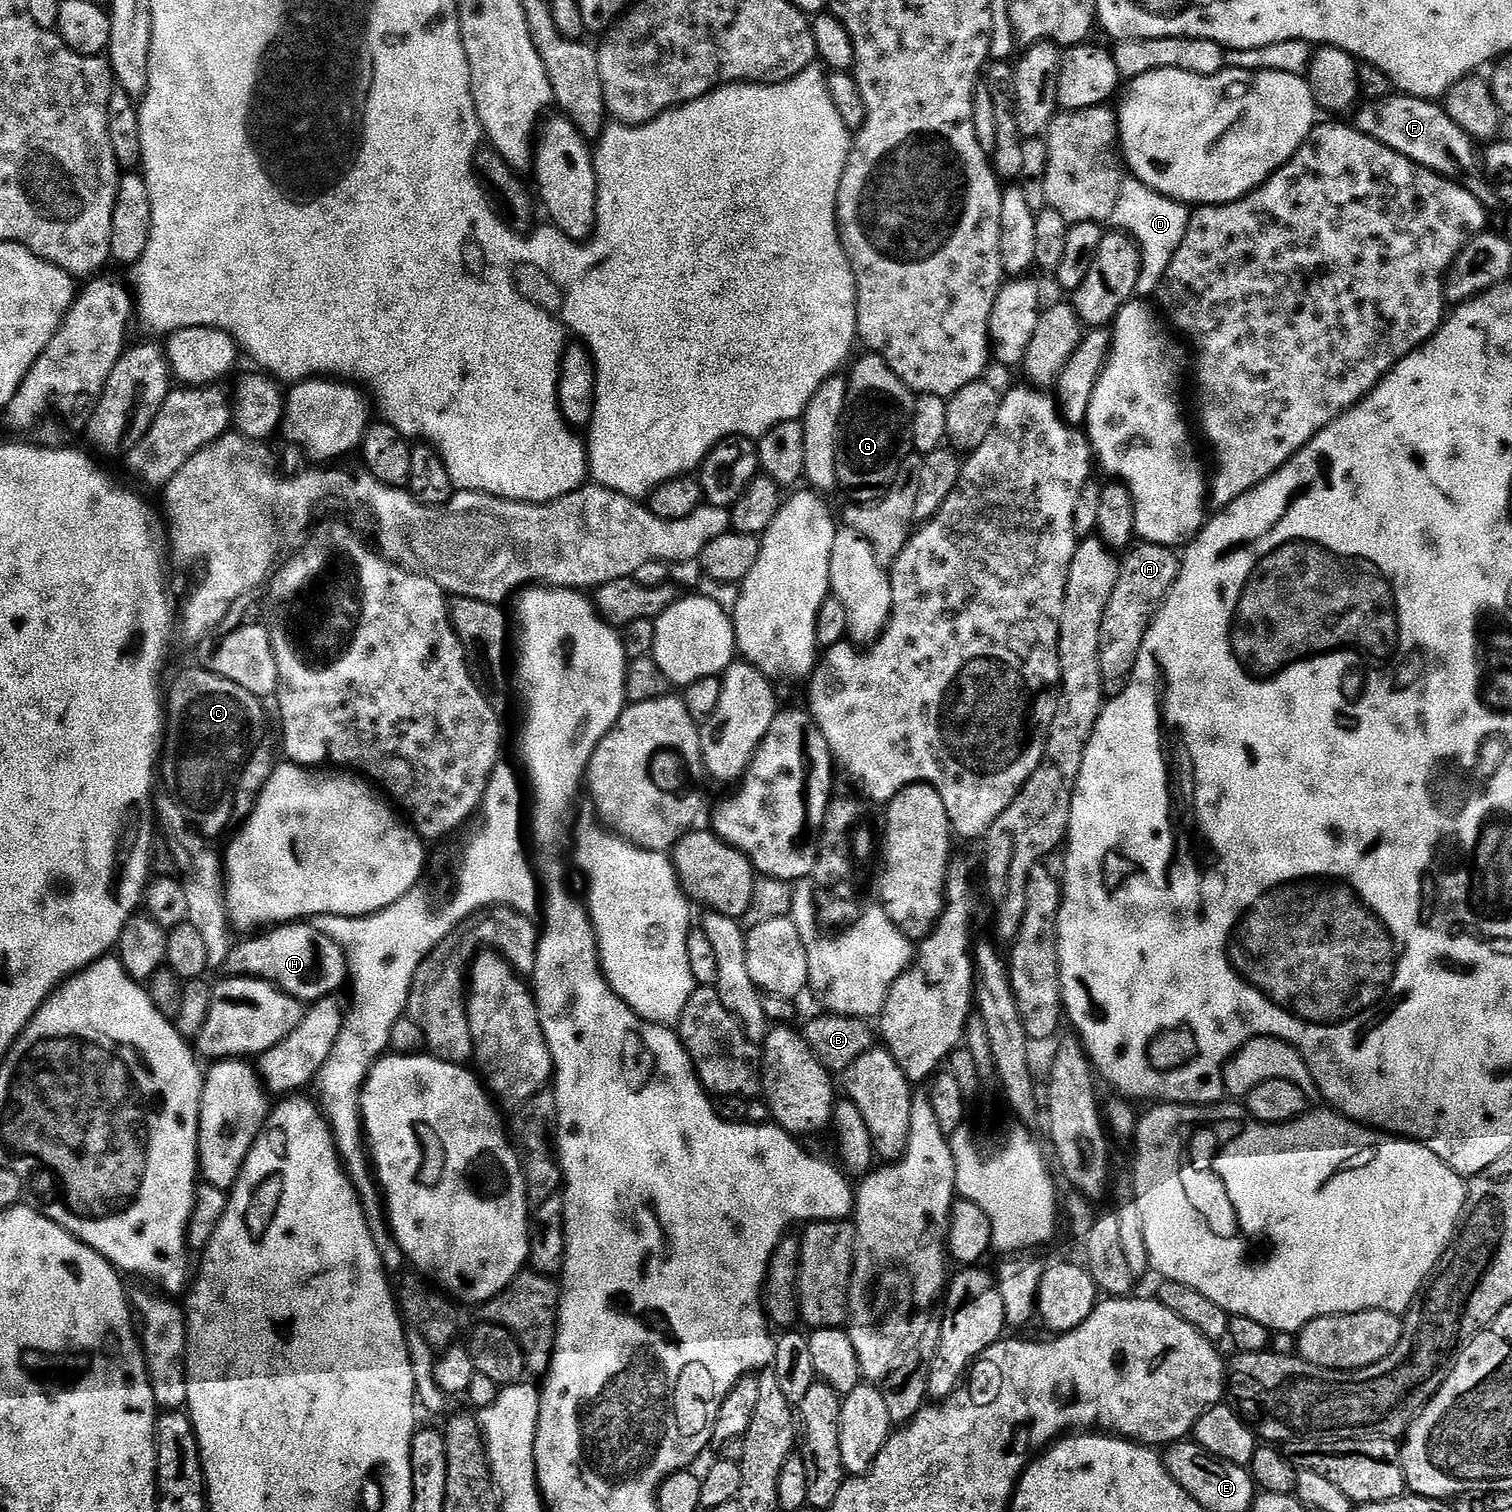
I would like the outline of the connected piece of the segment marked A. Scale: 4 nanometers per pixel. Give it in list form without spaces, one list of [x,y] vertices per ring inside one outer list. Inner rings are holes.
[[[1140,540],[1119,557],[1118,586],[1114,586],[1110,602],[1106,602],[1100,631],[1100,673],[1102,686],[1109,697],[1118,695],[1132,677],[1148,628],[1180,573],[1181,557],[1176,554],[1161,544]]]

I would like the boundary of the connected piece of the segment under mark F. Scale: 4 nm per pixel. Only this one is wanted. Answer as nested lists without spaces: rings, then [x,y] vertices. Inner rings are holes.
[[[1389,94],[1377,100],[1364,100],[1361,105],[1360,109],[1355,109],[1357,112],[1354,120],[1354,126],[1359,132],[1390,146],[1390,150],[1426,166],[1432,172],[1463,184],[1480,200],[1489,199],[1489,185],[1482,171],[1481,153],[1476,153],[1477,145],[1471,136],[1454,126],[1454,118],[1450,118],[1450,114],[1446,114],[1439,103],[1417,96]]]

